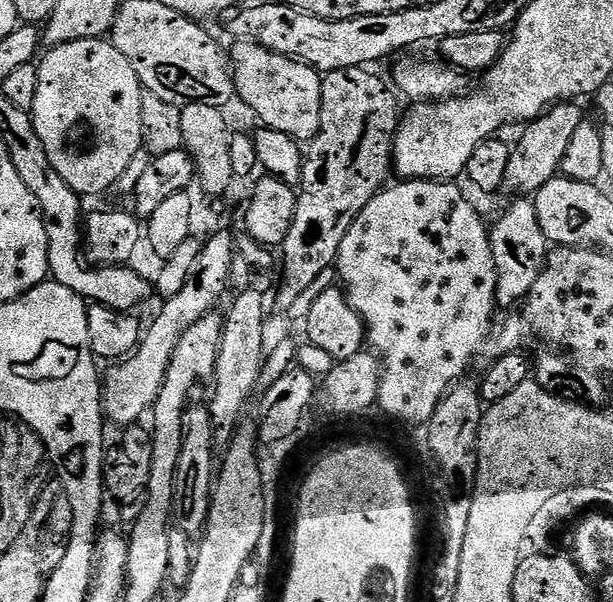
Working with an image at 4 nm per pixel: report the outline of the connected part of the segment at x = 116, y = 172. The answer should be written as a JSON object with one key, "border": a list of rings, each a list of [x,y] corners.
{"border":[[[107,39],[102,40],[83,40],[82,42],[70,42],[69,44],[57,44],[47,49],[49,52],[43,53],[42,59],[39,61],[38,67],[38,98],[34,100],[34,106],[30,113],[34,122],[34,130],[38,134],[38,138],[42,138],[42,146],[46,150],[46,154],[50,158],[51,165],[54,166],[56,173],[64,179],[66,186],[70,186],[70,190],[74,190],[82,198],[88,196],[96,196],[99,192],[104,192],[107,188],[112,188],[124,175],[128,172],[128,167],[136,160],[136,155],[142,152],[144,148],[142,134],[142,98],[143,91],[138,74],[134,70],[134,66],[130,66],[130,62],[116,49]]]}

